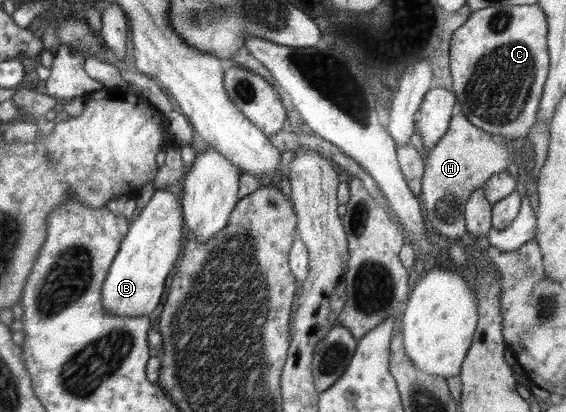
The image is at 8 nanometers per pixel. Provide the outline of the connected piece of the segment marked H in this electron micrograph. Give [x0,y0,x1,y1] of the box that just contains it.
[419,114,534,238]

